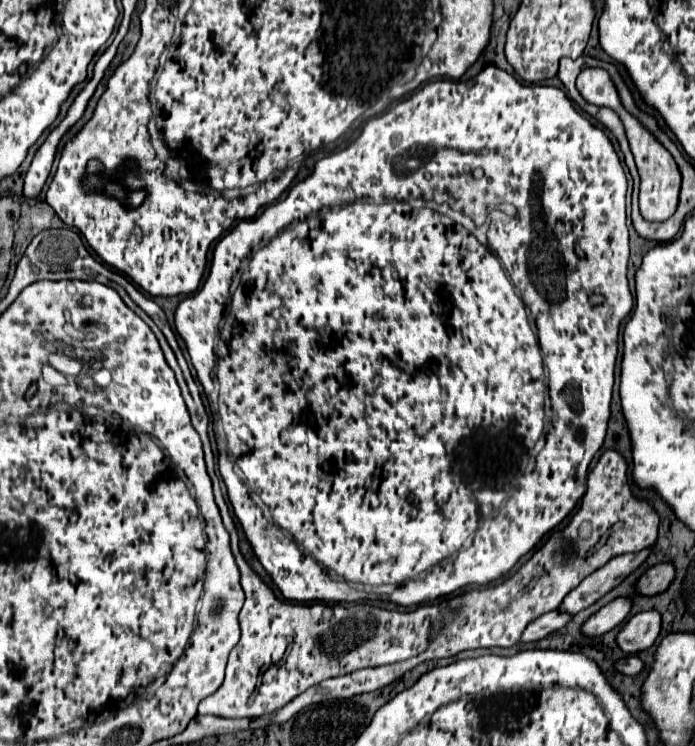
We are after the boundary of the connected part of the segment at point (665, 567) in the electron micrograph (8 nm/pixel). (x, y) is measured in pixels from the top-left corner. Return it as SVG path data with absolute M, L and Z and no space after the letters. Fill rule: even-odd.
M660 563L650 567L636 583L638 593L644 595L658 595L668 589L668 585L674 579L674 565L672 563Z

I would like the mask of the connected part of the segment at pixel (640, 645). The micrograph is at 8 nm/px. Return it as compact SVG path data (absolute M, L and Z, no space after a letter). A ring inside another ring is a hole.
M642 611L642 613L636 613L624 625L624 629L618 633L616 641L618 641L620 649L626 653L646 651L658 639L660 627L662 627L660 611Z

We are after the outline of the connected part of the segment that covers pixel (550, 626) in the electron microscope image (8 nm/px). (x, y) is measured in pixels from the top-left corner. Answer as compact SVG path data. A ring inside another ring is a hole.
M552 611L552 613L544 613L542 617L538 617L536 621L532 621L524 635L522 635L522 643L530 643L530 641L540 641L544 639L546 635L566 627L568 623L572 621L572 615L570 613L564 613L564 611Z

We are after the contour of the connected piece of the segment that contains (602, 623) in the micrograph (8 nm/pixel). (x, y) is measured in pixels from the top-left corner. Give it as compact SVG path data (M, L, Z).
M618 597L618 599L610 601L608 605L604 605L600 611L596 611L586 621L586 625L582 627L582 633L590 635L590 637L608 633L628 617L630 609L632 609L632 599L630 597Z

